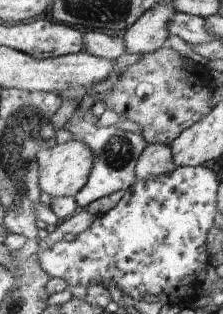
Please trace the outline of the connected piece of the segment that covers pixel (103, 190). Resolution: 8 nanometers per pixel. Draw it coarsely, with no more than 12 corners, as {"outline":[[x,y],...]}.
{"outline":[[88,109],[63,128],[97,157],[75,204],[126,190],[149,145],[142,133],[102,126]]}

